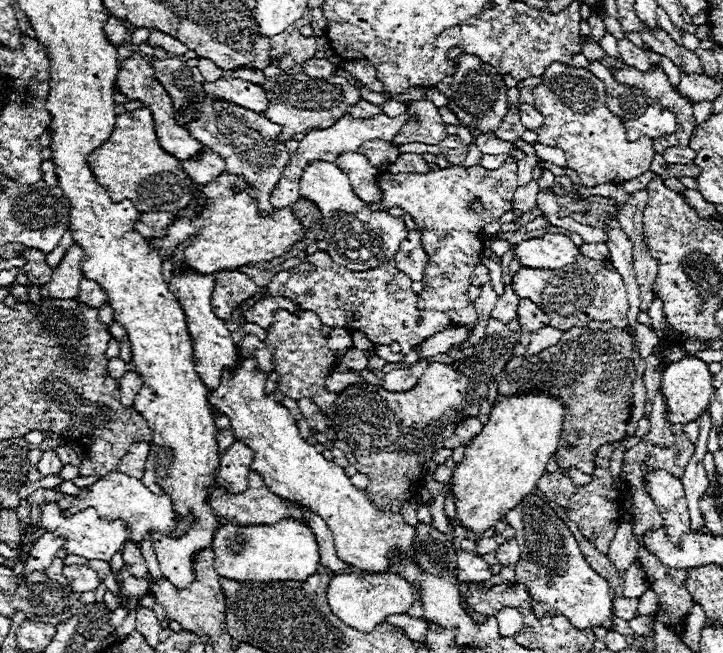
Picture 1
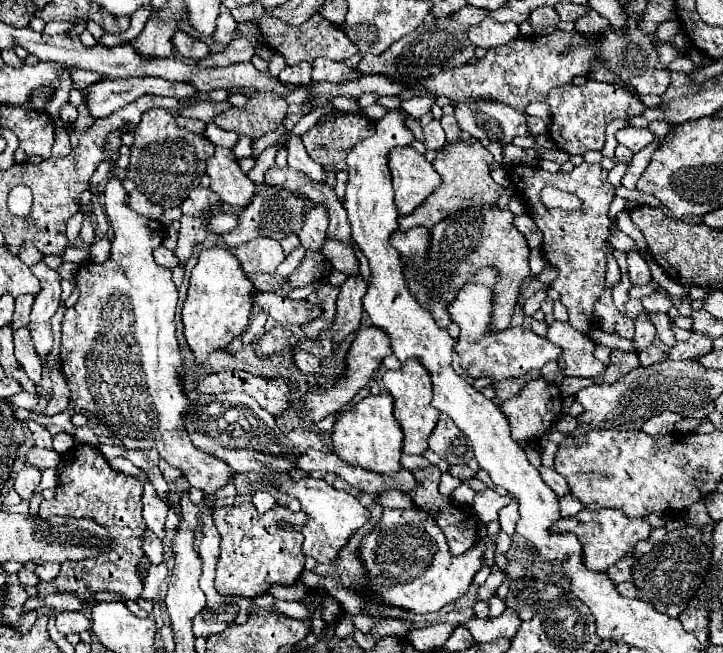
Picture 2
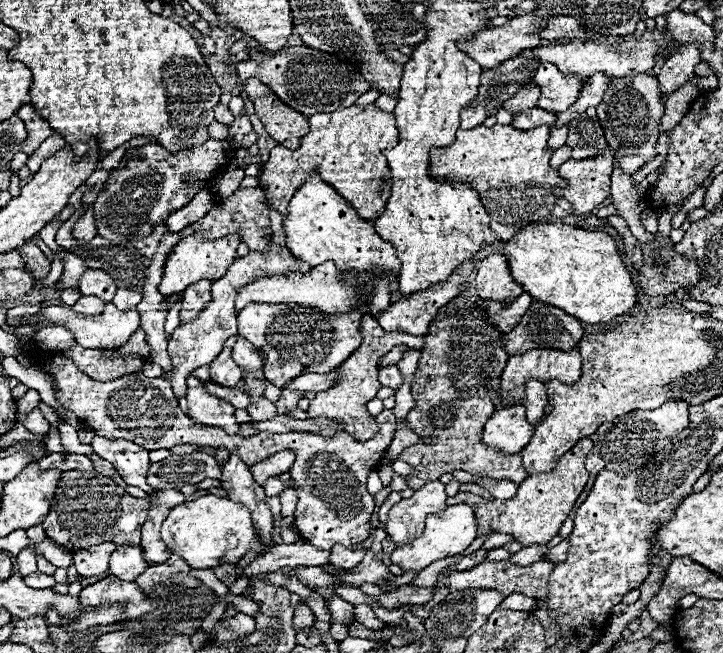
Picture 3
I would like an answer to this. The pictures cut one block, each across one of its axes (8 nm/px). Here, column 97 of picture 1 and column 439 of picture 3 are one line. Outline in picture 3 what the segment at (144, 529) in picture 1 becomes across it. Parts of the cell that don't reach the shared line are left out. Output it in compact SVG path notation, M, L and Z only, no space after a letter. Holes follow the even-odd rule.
M438 480L428 482L420 490L414 490L414 494L408 500L400 500L390 508L388 520L384 522L388 540L400 546L420 538L424 532L426 514L444 508L446 508L444 484L440 484Z

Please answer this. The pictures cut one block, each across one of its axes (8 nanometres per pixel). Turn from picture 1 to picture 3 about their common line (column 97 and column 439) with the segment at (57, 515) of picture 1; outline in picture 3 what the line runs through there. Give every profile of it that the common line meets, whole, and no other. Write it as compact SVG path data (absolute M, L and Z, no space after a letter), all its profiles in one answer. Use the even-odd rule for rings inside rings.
M466 504L446 506L438 514L428 514L422 538L416 538L414 542L410 542L406 546L398 546L392 552L392 562L400 564L404 572L406 570L418 570L420 572L422 568L426 568L428 564L432 564L436 560L464 552L474 542L476 532L478 532L478 524L476 524L476 518L474 518L474 510L470 506L466 506Z

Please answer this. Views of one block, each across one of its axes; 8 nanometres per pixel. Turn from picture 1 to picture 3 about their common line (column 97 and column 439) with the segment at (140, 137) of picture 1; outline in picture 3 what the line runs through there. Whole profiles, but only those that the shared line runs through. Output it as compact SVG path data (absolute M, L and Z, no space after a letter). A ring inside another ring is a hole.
M494 124L492 128L476 126L472 130L458 130L458 136L452 146L430 152L430 174L434 174L434 178L444 182L446 178L470 182L478 190L488 216L494 222L494 232L498 234L498 238L510 240L516 230L522 230L524 226L546 218L558 200L558 192L568 186L568 182L562 176L558 176L558 170L550 166L552 150L546 148L548 134L550 126L546 124L532 130L516 130L512 126L500 126L500 124Z

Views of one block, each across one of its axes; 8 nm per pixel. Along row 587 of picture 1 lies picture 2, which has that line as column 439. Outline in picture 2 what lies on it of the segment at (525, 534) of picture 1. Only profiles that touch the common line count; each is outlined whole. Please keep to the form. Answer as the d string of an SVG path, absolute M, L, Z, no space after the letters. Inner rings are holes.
M384 508L380 522L374 526L372 534L366 536L360 544L362 560L366 562L368 576L372 578L370 590L378 594L378 602L400 606L416 614L436 612L466 594L476 572L482 566L484 552L484 540L476 538L476 544L464 554L450 554L442 528L436 524L432 514L426 514L420 508Z

